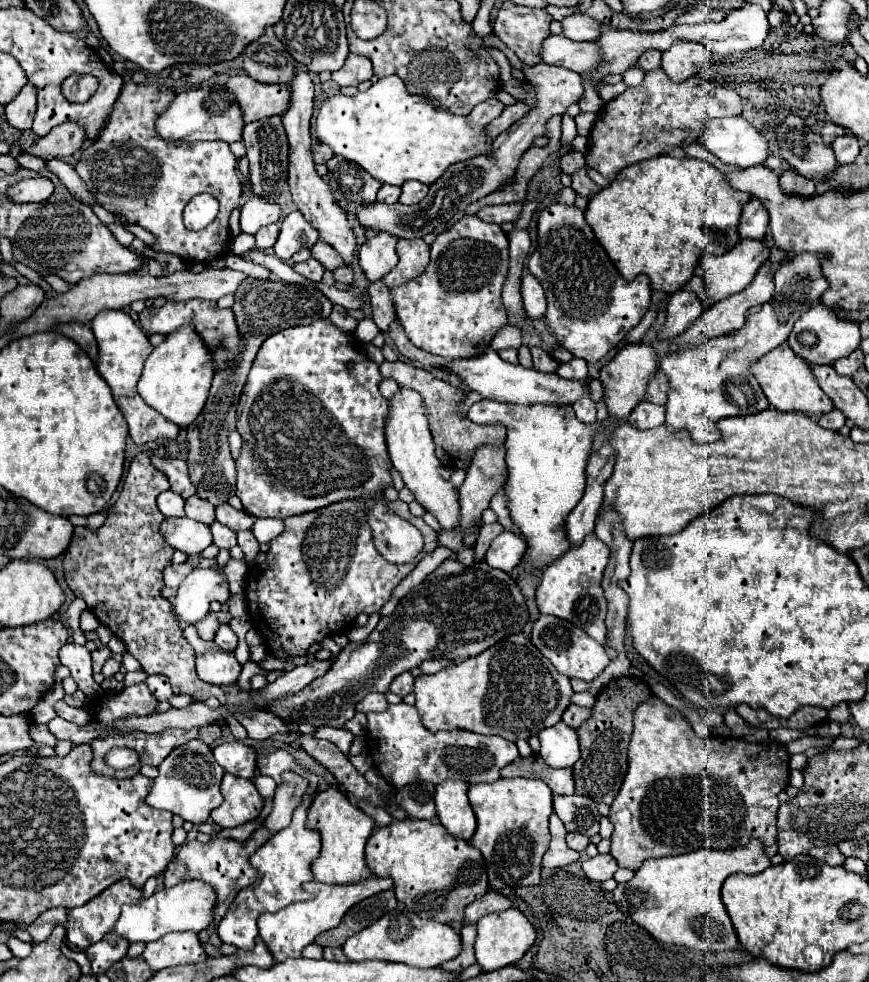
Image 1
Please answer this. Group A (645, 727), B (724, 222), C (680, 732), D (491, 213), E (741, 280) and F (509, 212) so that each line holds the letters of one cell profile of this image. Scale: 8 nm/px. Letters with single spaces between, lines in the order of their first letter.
A C
B
D F
E

